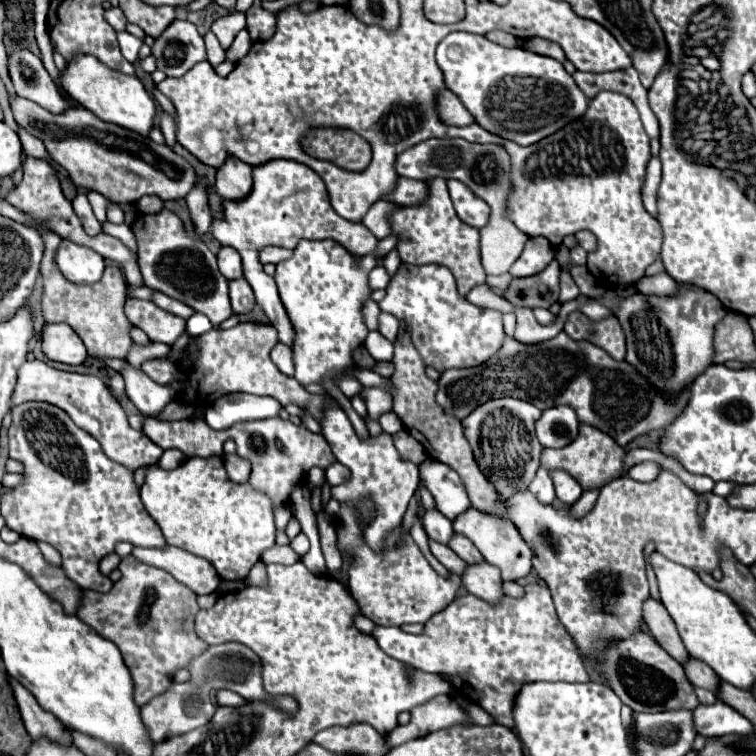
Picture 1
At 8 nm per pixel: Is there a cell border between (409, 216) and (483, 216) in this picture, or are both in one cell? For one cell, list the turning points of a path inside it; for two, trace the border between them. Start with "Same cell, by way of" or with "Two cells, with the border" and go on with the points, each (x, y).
Two cells, with the border (446, 180), (449, 195), (451, 196), (455, 211), (457, 212), (459, 219), (467, 223), (467, 225), (475, 227), (475, 229), (480, 230)

